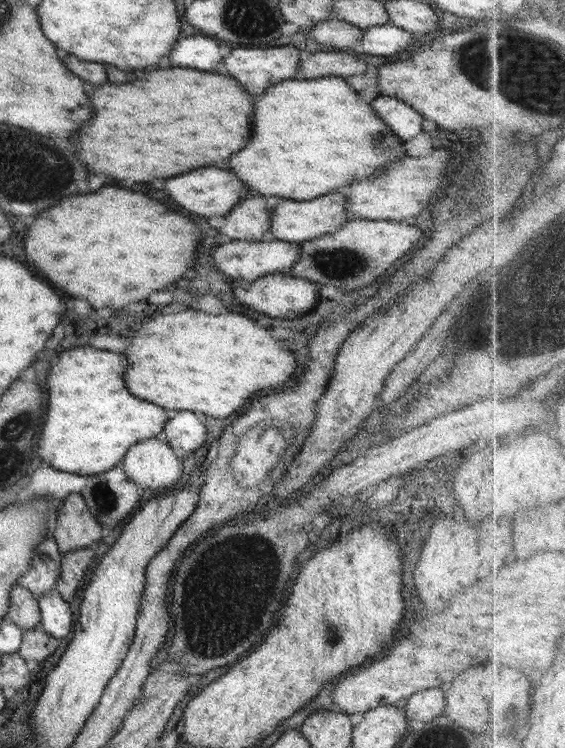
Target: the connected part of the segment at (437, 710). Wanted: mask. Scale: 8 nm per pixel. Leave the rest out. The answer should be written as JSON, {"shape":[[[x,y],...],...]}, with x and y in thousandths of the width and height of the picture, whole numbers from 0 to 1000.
{"shape":[[[754,920],[719,934],[713,949],[722,965],[750,965],[786,955],[789,936],[782,920]]]}

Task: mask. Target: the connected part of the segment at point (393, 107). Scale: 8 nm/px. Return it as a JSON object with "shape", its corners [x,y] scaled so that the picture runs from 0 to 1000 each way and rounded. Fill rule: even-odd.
{"shape":[[[669,127],[657,135],[655,142],[690,168],[690,174],[704,179],[712,191],[719,191],[747,176],[747,152],[712,134]]]}

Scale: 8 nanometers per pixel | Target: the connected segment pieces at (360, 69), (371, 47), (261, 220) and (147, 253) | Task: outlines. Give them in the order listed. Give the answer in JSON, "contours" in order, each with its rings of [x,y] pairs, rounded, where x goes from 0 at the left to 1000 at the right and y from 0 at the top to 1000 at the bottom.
{"contours":[[[[623,68],[556,70],[542,80],[531,80],[531,96],[538,104],[634,102],[648,96],[648,83]]],[[[692,31],[644,39],[634,67],[658,75],[692,78],[720,61],[726,61],[735,45]]],[[[446,259],[439,267],[425,267],[412,281],[396,289],[389,310],[407,321],[467,322],[480,317],[478,285],[471,266]]],[[[188,249],[173,257],[138,259],[71,283],[42,316],[42,340],[53,356],[92,382],[131,398],[149,398],[166,412],[212,414],[230,404],[255,404],[265,390],[312,380],[340,356],[354,307],[329,289],[248,257]]]]}

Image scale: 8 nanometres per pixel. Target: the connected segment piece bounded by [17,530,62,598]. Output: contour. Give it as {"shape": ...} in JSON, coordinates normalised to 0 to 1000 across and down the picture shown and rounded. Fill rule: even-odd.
{"shape":[[[90,709],[85,710],[81,718],[60,731],[60,745],[53,750],[50,765],[30,778],[53,789],[64,799],[96,789],[106,770],[110,741],[92,714]]]}

